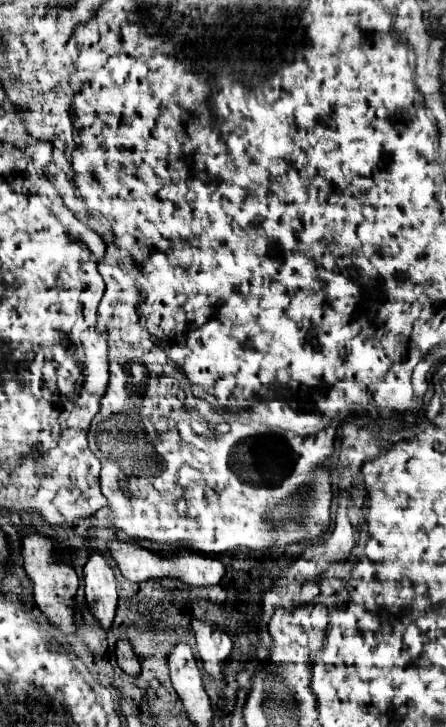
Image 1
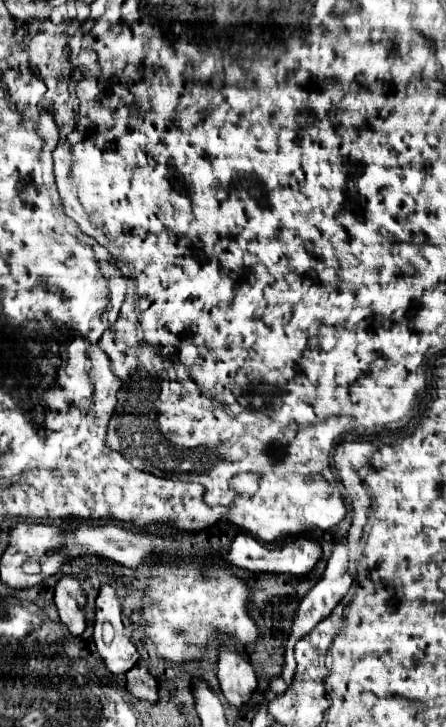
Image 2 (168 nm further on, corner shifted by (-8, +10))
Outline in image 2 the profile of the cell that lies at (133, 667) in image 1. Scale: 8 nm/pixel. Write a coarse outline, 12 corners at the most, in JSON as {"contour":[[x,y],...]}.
{"contour":[[144,665],[126,673],[126,687],[136,699],[158,701],[156,679]]}

